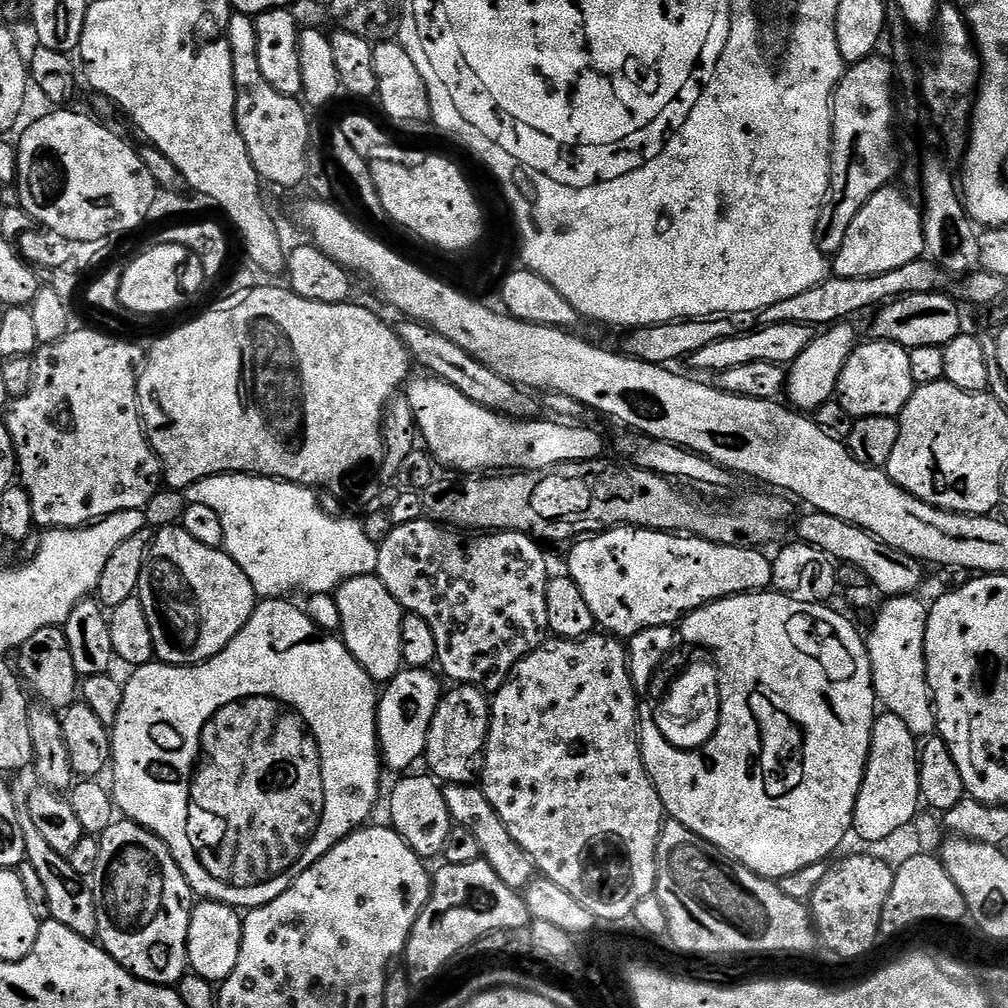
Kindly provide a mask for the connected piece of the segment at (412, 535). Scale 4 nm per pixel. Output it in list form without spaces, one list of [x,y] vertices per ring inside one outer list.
[[[421,518],[416,521],[406,522],[405,524],[395,525],[391,529],[393,532],[383,537],[379,541],[378,566],[374,575],[378,577],[386,586],[386,590],[390,590],[390,594],[394,594],[396,601],[400,603],[405,613],[421,616],[426,618],[426,622],[430,625],[430,630],[434,630],[436,635],[436,655],[439,657],[439,667],[444,667],[446,675],[452,679],[452,682],[463,682],[472,684],[476,688],[483,688],[485,693],[494,694],[501,686],[501,677],[488,676],[494,672],[494,656],[504,656],[512,648],[513,661],[526,658],[536,649],[537,646],[544,643],[549,635],[548,630],[548,607],[546,606],[546,594],[548,593],[548,581],[550,579],[550,571],[548,572],[548,560],[544,557],[544,552],[539,543],[530,536],[524,536],[521,532],[493,532],[491,534],[465,534],[460,530],[453,530],[451,527],[445,526],[431,518]]]

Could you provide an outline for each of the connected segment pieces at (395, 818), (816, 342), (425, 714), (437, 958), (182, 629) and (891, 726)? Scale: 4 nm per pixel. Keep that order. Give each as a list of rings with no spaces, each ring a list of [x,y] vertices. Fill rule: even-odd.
[[[404,774],[392,788],[392,797],[388,800],[388,812],[392,815],[391,827],[395,828],[401,838],[408,843],[421,858],[439,857],[446,846],[446,838],[450,838],[450,830],[454,827],[450,810],[446,810],[446,798],[441,781],[431,774],[412,776]]]
[[[841,322],[825,327],[821,331],[824,333],[821,336],[813,335],[808,345],[798,354],[798,358],[794,358],[794,362],[787,369],[786,385],[786,396],[791,407],[805,414],[812,414],[837,395],[842,384],[846,362],[858,343],[854,325],[855,323],[852,322]]]
[[[405,667],[394,679],[383,685],[376,705],[376,729],[380,739],[380,754],[385,769],[393,768],[396,774],[404,774],[426,750],[426,738],[430,734],[430,722],[434,722],[434,710],[442,695],[442,687],[427,668]]]
[[[483,858],[466,866],[444,864],[440,869],[435,869],[432,893],[422,914],[418,914],[418,922],[414,922],[414,930],[404,948],[403,971],[413,985],[428,984],[475,940],[483,941],[496,931],[519,933],[520,928],[527,929],[529,924],[528,907],[523,895],[510,890],[510,886],[506,886],[506,882],[494,874]]]
[[[183,526],[161,528],[153,535],[138,595],[154,638],[155,659],[177,666],[217,656],[246,626],[258,603],[250,578],[228,553],[198,542]]]
[[[890,711],[877,715],[871,732],[870,754],[852,819],[853,833],[866,844],[889,840],[920,811],[919,745],[906,722]]]

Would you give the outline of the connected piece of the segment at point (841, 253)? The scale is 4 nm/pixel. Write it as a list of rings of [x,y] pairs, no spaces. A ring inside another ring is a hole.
[[[896,186],[875,192],[870,202],[866,202],[866,206],[854,214],[854,222],[850,222],[850,230],[846,230],[842,250],[838,250],[834,257],[835,275],[858,278],[886,274],[886,270],[898,270],[898,266],[906,266],[906,262],[921,259],[925,255],[924,217],[921,209],[913,204]]]

